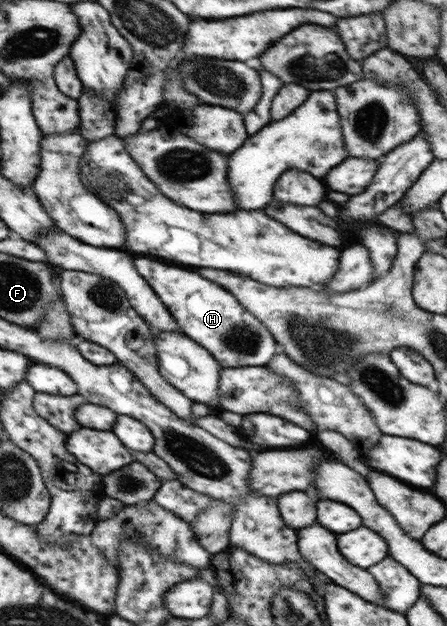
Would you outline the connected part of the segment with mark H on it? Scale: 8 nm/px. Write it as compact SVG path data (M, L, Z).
M137 258L135 268L139 274L150 284L159 300L167 306L172 318L176 320L183 335L191 337L197 344L200 344L205 350L211 352L211 356L222 366L223 369L232 369L244 366L264 366L276 355L276 340L272 332L260 321L254 317L228 290L225 290L215 282L209 282L206 278L183 270L175 266L167 266L161 262L153 262L147 258Z

